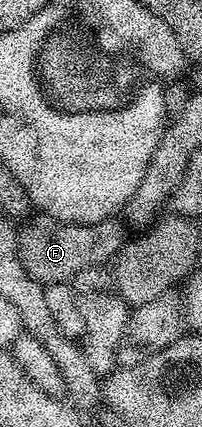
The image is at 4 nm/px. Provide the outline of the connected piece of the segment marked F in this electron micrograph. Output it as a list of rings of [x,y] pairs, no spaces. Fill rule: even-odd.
[[[31,218],[25,224],[27,227],[23,230],[21,228],[17,232],[18,257],[22,260],[26,272],[43,285],[47,283],[70,283],[75,275],[79,275],[82,271],[87,271],[90,267],[101,268],[103,266],[102,263],[108,262],[107,264],[109,264],[124,246],[122,227],[118,224],[119,220],[117,218],[105,219],[103,223],[92,223],[89,225],[84,223],[58,223],[54,219],[37,218]]]

